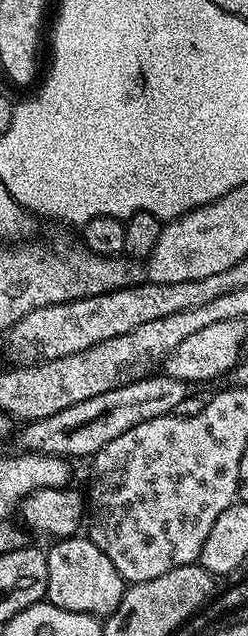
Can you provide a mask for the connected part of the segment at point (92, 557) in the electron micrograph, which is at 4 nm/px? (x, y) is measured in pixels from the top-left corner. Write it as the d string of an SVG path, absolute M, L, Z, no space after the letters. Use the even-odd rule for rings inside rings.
M81 537L60 538L54 543L55 547L50 547L47 550L49 584L47 585L46 601L52 602L55 606L60 606L66 610L72 610L73 612L106 616L113 613L121 604L125 583L122 576L117 572L117 568L113 568L113 560L109 560L109 556L105 556L105 552L101 552L101 548L97 548L97 544L93 544L90 537Z

